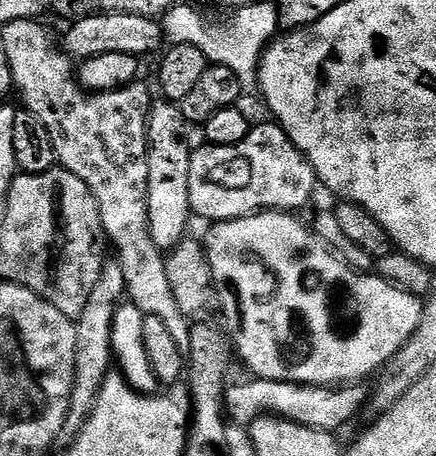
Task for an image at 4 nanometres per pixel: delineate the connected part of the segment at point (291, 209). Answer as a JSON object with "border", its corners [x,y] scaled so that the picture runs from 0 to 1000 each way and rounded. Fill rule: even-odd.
{"border":[[[635,268],[601,270],[576,276],[573,289],[564,296],[557,314],[544,316],[534,325],[532,338],[546,349],[557,349],[564,360],[553,366],[537,357],[530,366],[518,366],[502,379],[491,366],[436,368],[436,458],[447,474],[463,480],[489,482],[491,489],[518,489],[528,480],[548,480],[576,467],[596,463],[651,463],[658,467],[690,465],[690,454],[720,428],[720,408],[732,408],[734,395],[720,379],[720,364],[683,333],[674,311],[665,305],[661,289],[640,279]],[[491,401],[500,410],[528,410],[521,419],[509,419],[491,436]]]}

